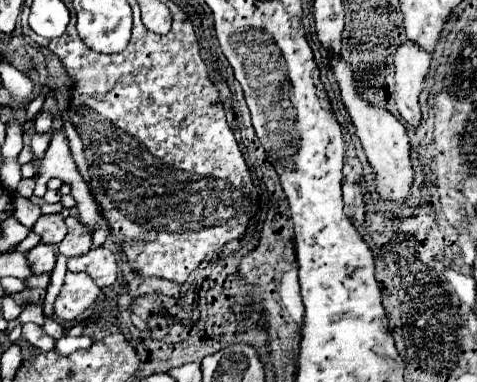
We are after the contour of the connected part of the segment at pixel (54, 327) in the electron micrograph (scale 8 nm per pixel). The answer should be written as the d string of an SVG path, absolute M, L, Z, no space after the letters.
M43 315L43 319L45 319L43 329L45 329L45 333L47 333L49 337L53 337L53 339L57 341L57 339L61 339L61 337L65 335L65 329L63 329L57 321L53 321L53 319L51 319L51 317L47 317L47 315Z

